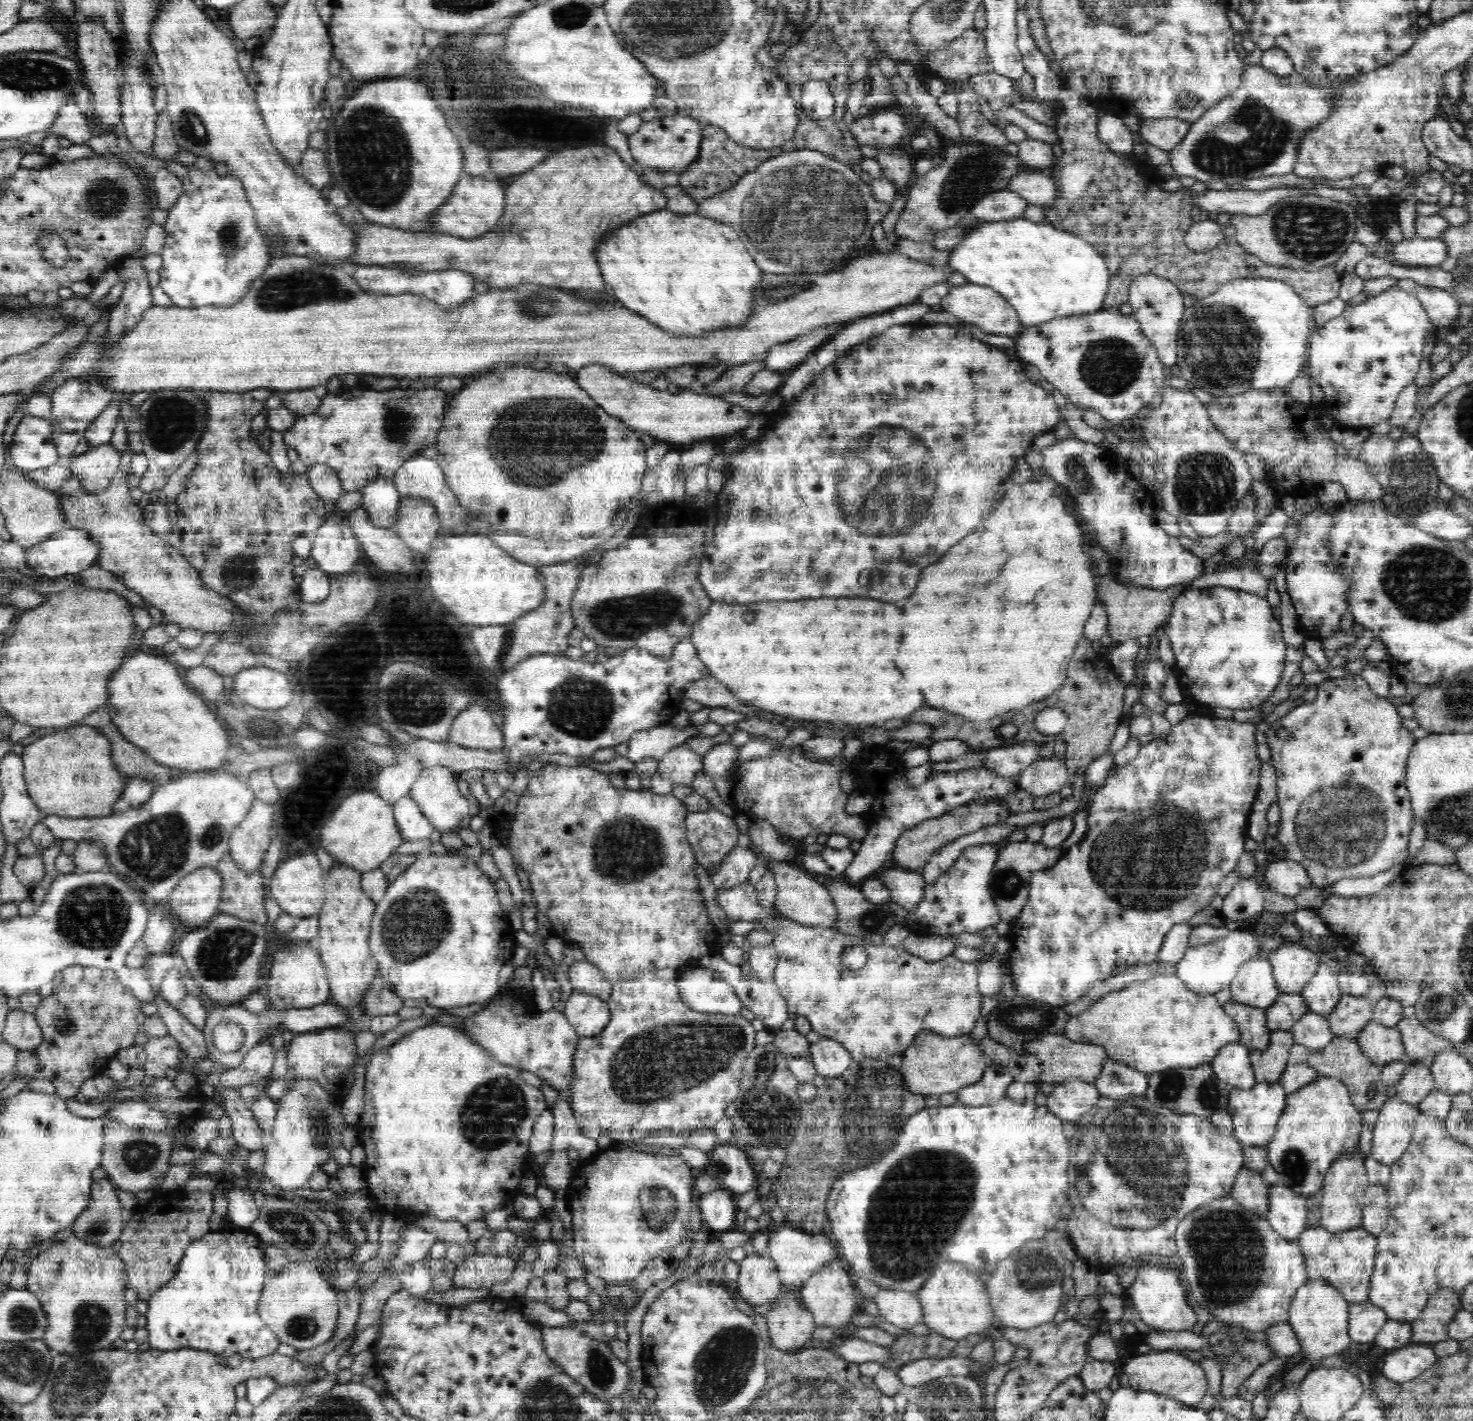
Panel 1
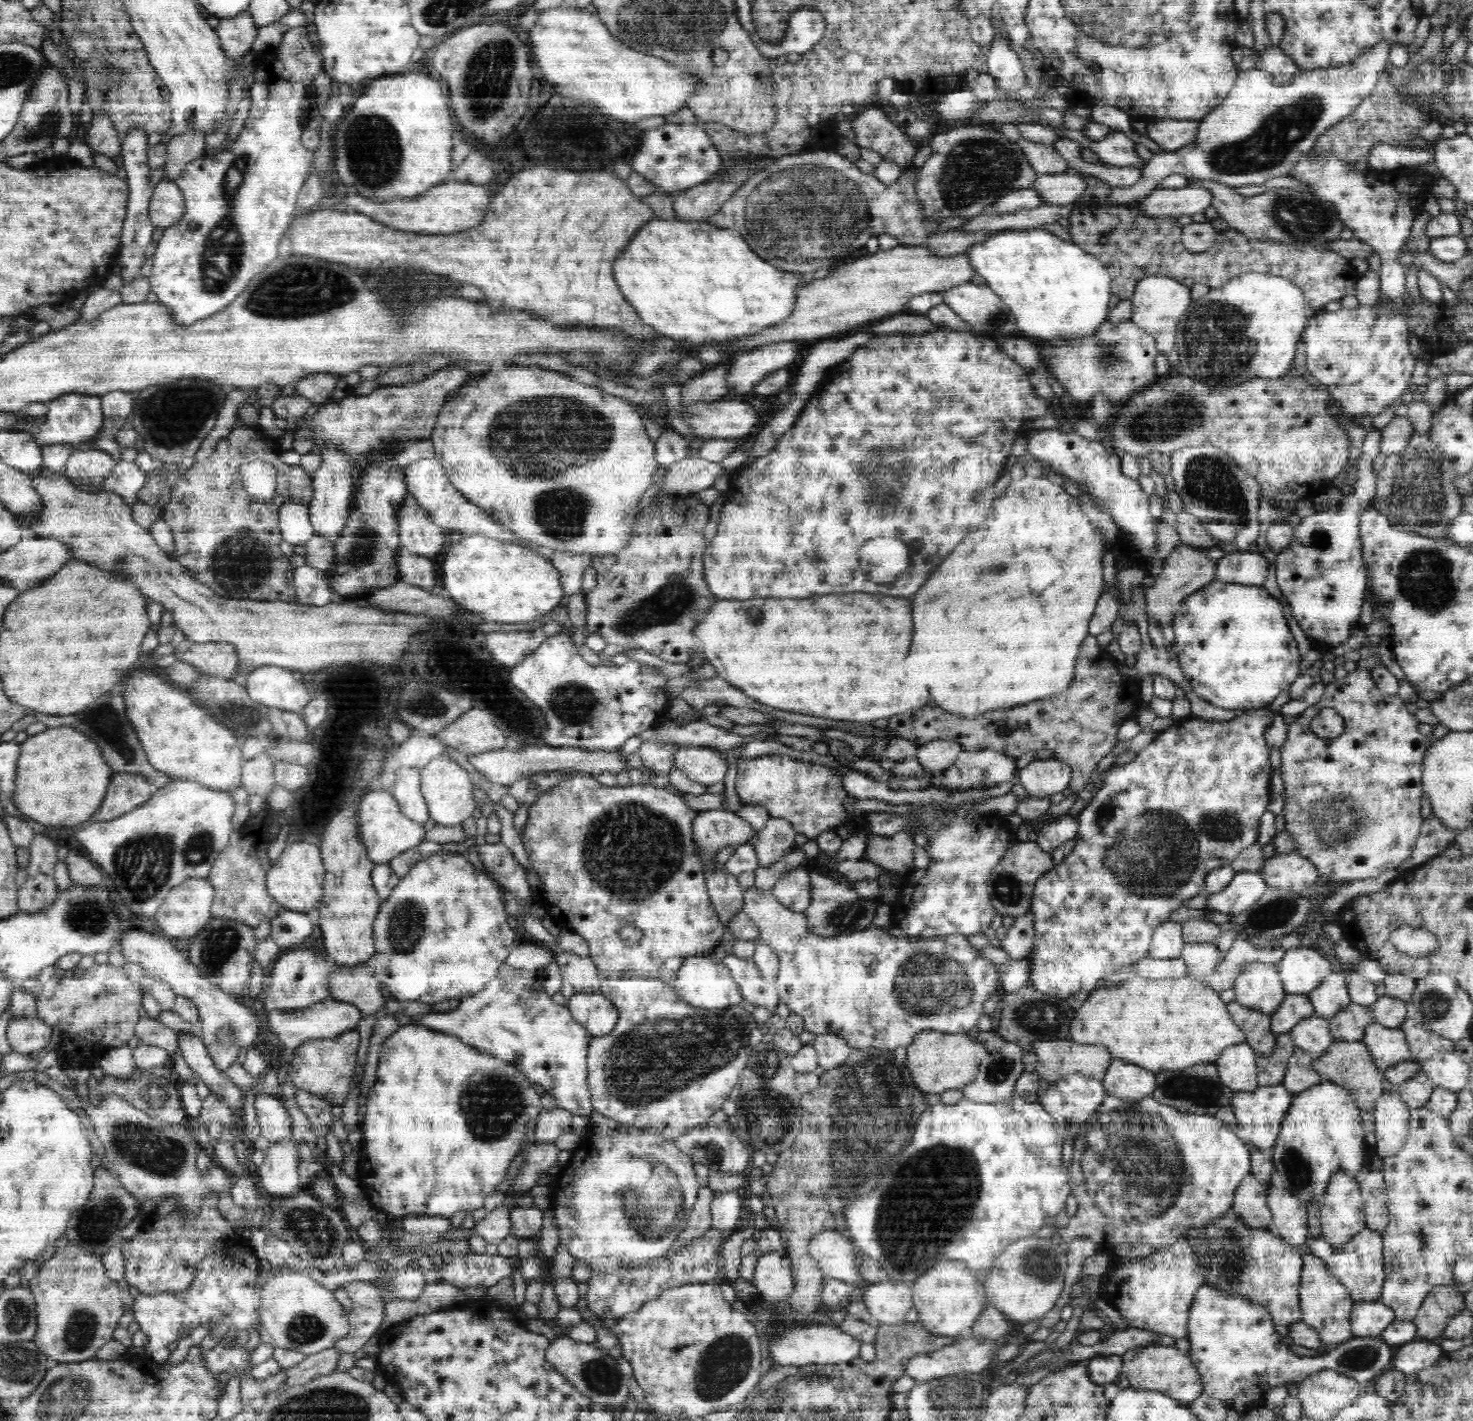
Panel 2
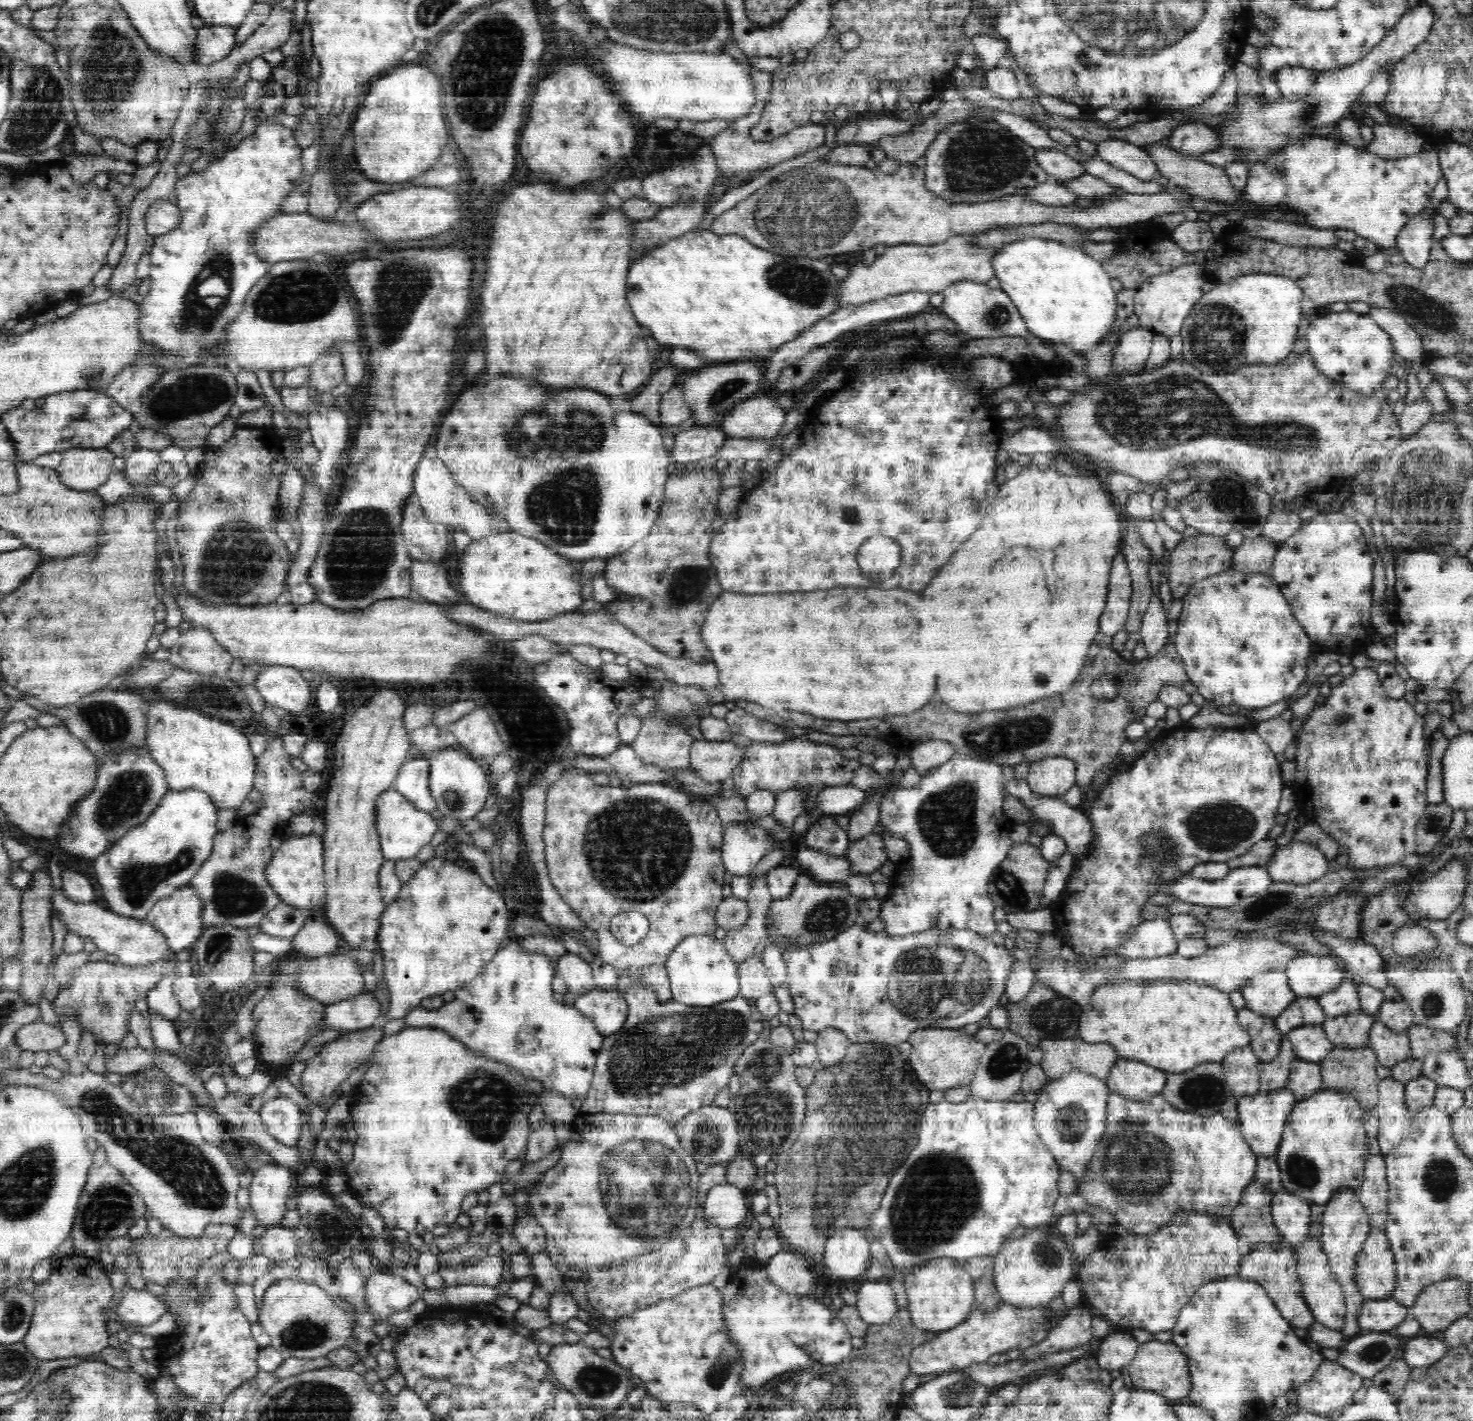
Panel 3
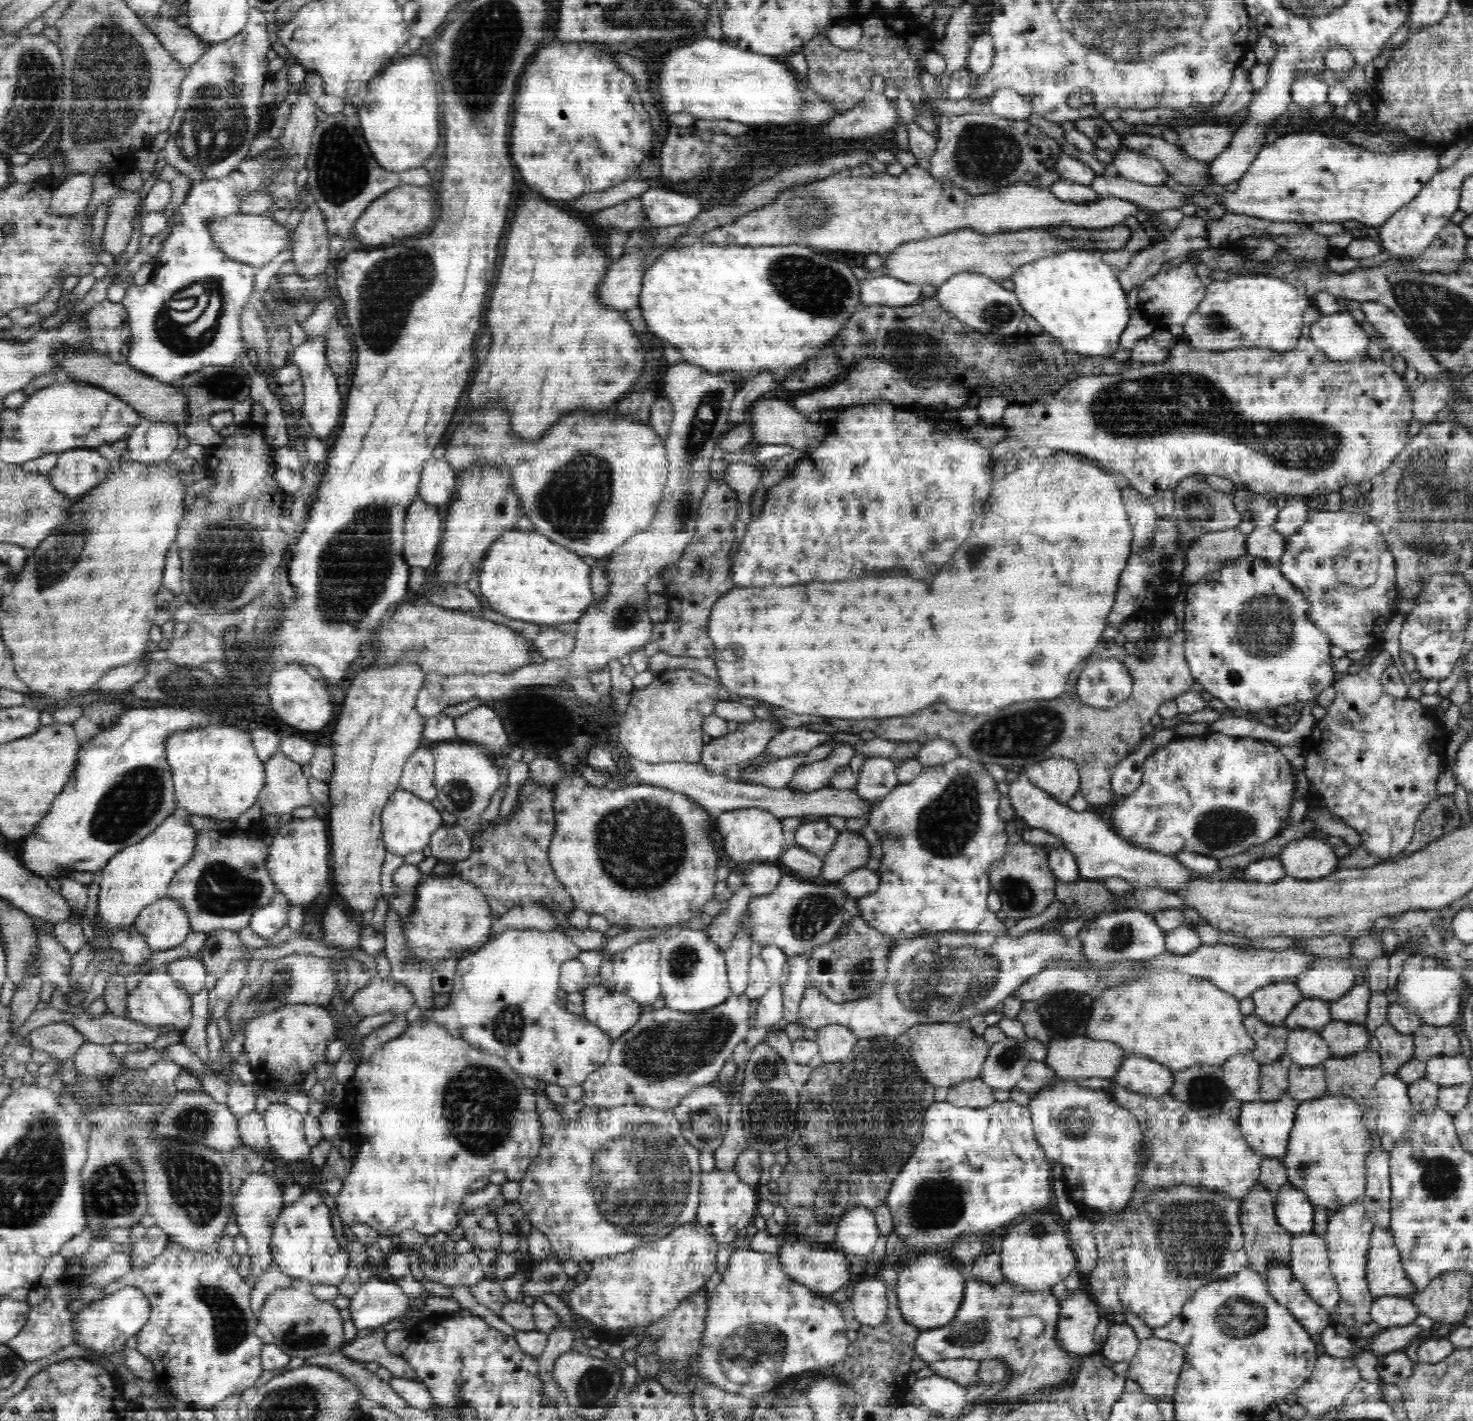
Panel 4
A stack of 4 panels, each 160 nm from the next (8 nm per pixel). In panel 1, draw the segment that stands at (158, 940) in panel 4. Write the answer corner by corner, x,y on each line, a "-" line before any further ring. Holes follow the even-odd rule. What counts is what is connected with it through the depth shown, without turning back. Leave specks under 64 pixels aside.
202,867
183,876
168,898
172,914
192,926
214,918
219,913
222,884
216,867

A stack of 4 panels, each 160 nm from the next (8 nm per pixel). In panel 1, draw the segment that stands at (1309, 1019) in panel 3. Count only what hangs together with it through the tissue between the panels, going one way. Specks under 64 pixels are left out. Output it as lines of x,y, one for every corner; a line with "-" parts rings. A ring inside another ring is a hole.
1282,993
1272,1006
1265,1009
1267,1028
1271,1032
1289,1031
1309,1011
1309,1006
1299,993

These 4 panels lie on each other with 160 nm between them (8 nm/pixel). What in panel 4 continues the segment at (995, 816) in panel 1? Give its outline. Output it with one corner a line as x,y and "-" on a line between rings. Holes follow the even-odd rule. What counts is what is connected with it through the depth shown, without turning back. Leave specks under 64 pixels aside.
839,832
832,850
824,856
820,878
828,883
840,881
852,870
866,867
870,860
870,843
860,832

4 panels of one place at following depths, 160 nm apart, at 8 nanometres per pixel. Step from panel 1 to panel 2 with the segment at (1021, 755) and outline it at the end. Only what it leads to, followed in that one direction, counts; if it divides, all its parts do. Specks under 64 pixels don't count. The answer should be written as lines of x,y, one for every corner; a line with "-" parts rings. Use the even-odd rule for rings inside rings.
990,750
972,752
963,751
954,762
944,770
944,786
948,790
984,790
997,784
1002,784
1010,780
1014,780
1016,776
1016,759
1010,756
1004,756
1000,752

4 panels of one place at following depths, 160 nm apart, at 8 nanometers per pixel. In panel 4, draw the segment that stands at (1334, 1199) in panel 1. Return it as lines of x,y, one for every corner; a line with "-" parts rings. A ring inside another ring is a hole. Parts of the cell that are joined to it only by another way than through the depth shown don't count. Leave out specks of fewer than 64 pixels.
1358,1200
1356,1203
1338,1207
1330,1212
1327,1232
1323,1236
1326,1240
1326,1248
1329,1252
1330,1270
1336,1279
1340,1300
1334,1308
1329,1326
1334,1328
1340,1336
1352,1340
1373,1337
1381,1333
1384,1328
1373,1321
1370,1316
1370,1309
1376,1297
1372,1296
1366,1278
1368,1251
1373,1223
1366,1214
1364,1205

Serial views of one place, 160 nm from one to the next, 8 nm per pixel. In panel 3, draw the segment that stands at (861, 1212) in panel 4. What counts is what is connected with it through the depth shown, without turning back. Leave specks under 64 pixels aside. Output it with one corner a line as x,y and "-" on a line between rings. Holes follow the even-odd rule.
846,1226
831,1235
823,1252
823,1266
831,1278
845,1280
864,1275
871,1264
872,1238
866,1228

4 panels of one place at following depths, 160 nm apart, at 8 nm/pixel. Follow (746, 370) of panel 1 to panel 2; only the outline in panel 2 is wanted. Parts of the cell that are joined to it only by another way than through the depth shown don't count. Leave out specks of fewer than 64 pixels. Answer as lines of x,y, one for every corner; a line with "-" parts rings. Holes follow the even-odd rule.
724,361
714,367
710,367
700,375
684,382
681,388
681,406
691,405
695,402
707,402
722,400
727,397
729,364

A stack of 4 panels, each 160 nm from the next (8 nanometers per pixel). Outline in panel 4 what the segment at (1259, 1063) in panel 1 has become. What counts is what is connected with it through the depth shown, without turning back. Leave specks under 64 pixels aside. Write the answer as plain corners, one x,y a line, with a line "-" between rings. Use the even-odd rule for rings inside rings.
1282,1055
1272,1064
1265,1064
1259,1070
1260,1092
1262,1102
1270,1102
1281,1099
1289,1088
1289,1068
1292,1064
1290,1055

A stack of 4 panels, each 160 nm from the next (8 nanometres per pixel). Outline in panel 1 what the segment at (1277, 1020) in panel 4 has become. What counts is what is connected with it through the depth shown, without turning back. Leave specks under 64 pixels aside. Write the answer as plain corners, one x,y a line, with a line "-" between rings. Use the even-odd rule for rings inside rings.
1256,957
1242,964
1229,986
1231,1001
1267,1009
1281,996
1267,958

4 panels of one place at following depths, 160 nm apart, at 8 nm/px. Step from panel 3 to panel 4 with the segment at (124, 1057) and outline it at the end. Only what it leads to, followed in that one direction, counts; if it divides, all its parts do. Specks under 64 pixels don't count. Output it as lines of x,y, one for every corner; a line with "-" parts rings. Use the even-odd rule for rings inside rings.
86,1041
71,1058
76,1074
84,1077
100,1077
105,1079
126,1070
122,1065
122,1058
112,1055
109,1048
98,1046

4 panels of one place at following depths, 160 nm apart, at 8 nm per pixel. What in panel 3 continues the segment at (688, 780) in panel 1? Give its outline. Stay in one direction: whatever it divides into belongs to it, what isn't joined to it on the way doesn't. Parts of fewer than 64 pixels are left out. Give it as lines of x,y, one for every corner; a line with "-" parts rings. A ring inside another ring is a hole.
695,740
690,750
689,769
706,782
722,782
730,778
738,763
746,756
746,749
737,747
732,741

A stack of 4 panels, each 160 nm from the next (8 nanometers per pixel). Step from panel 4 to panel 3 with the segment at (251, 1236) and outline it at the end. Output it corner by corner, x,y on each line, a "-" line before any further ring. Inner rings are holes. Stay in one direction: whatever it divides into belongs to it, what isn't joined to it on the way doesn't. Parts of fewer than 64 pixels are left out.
276,1163
260,1165
254,1170
250,1189
250,1210
264,1226
278,1226
288,1208
295,1173

